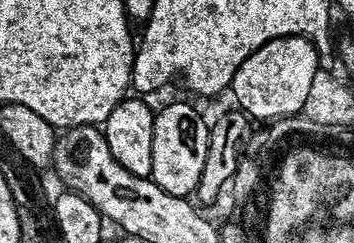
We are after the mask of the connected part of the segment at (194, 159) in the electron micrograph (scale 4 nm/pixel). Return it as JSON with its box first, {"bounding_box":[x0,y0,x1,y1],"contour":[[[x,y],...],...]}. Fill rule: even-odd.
{"bounding_box":[149,102,210,198],"contour":[[[169,102],[162,110],[158,109],[153,116],[151,132],[151,172],[149,177],[163,192],[171,192],[171,196],[189,198],[194,193],[203,176],[203,164],[207,164],[207,144],[209,143],[210,123],[189,102]]]}

